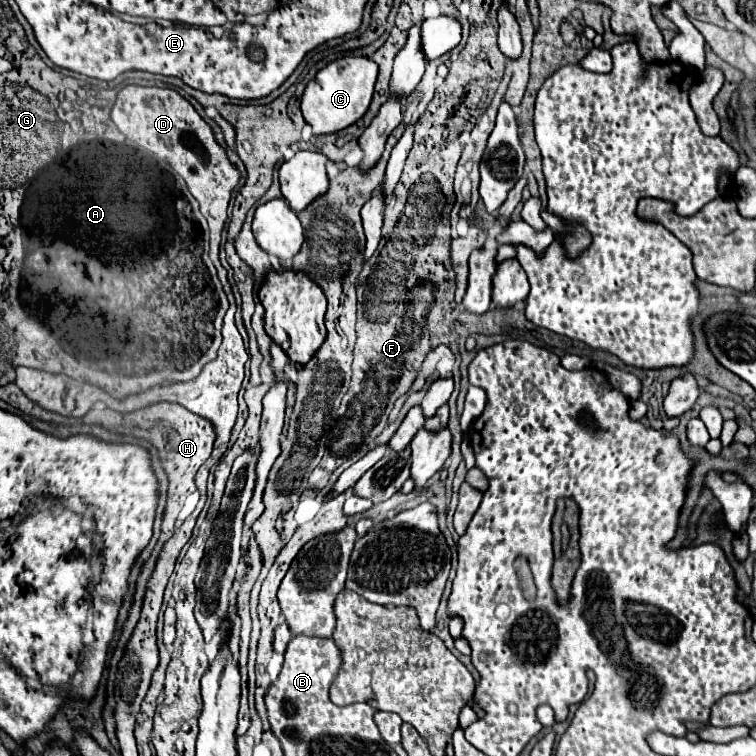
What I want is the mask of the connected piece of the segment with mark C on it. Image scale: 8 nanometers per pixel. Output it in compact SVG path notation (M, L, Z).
M343 57L323 67L315 79L311 79L301 97L301 111L305 121L313 127L313 135L337 133L365 115L371 103L373 87L379 67L369 57Z

